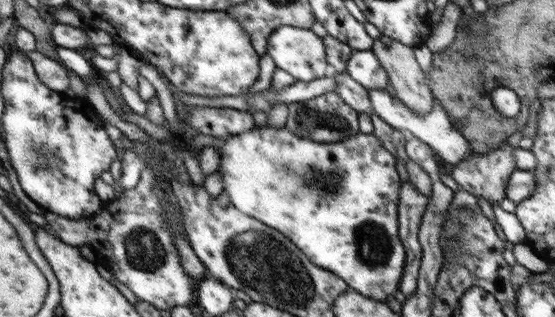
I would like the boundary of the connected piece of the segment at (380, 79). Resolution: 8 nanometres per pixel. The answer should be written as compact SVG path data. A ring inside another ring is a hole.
M371 49L353 50L348 59L346 71L366 90L385 90L390 83L386 69L380 64L380 61Z

